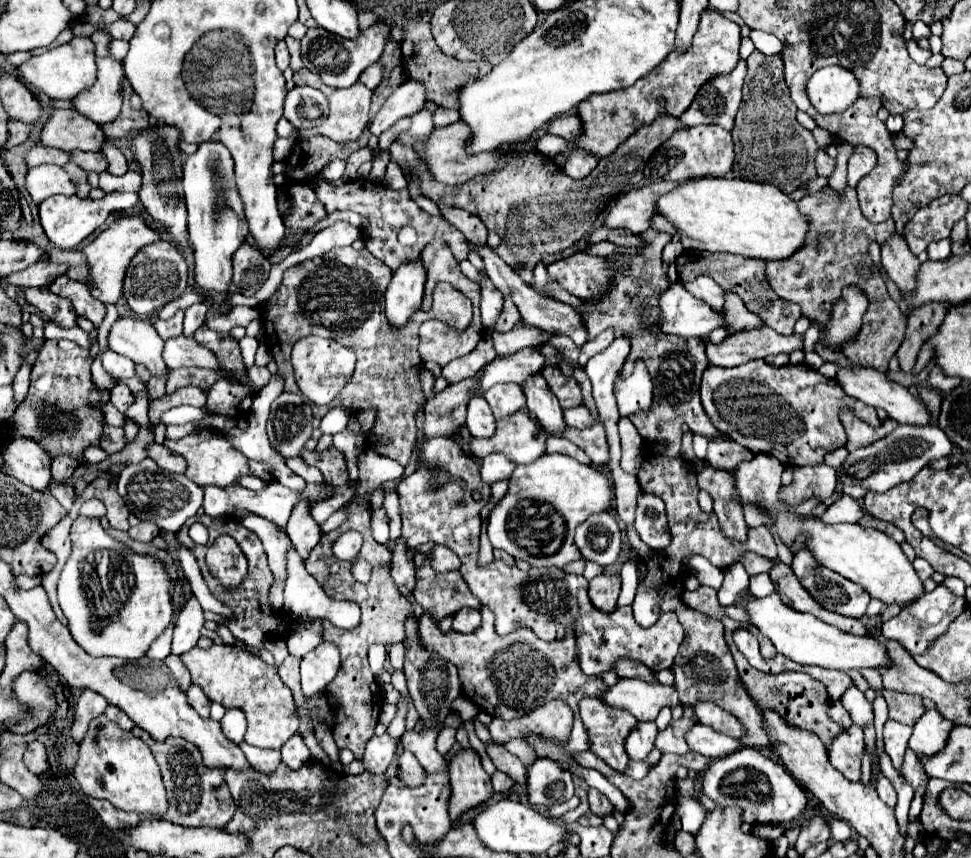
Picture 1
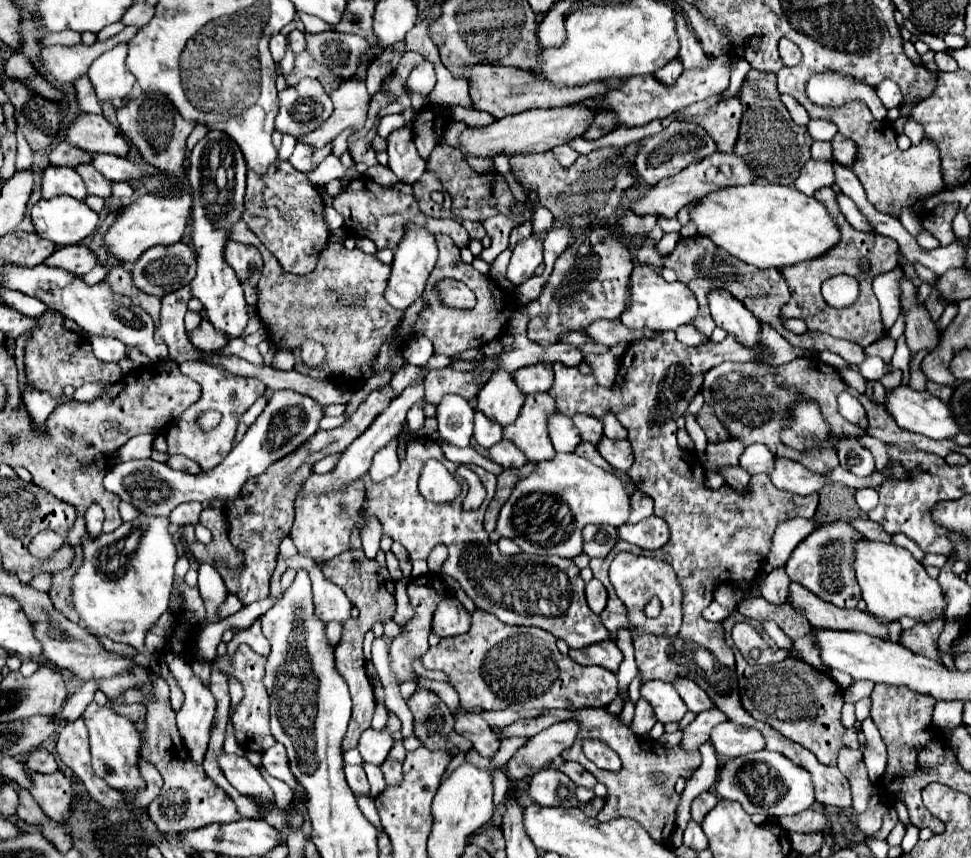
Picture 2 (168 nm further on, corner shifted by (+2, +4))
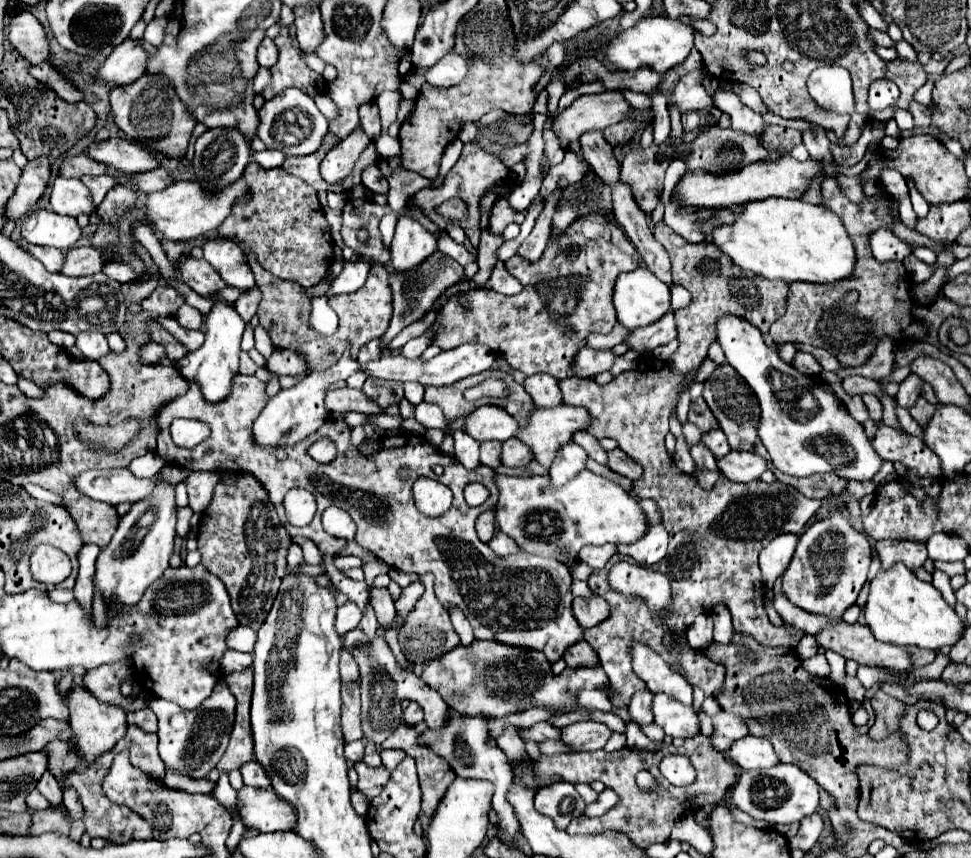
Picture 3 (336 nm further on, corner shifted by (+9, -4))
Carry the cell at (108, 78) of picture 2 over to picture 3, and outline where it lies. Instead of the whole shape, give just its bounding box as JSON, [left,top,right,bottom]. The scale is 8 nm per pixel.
[97,38,149,86]

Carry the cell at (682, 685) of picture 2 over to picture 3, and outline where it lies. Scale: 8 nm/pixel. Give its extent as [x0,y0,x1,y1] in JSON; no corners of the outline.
[629,642,693,704]

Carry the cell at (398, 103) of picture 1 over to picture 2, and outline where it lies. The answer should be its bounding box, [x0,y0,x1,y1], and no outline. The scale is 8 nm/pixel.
[406,60,436,96]

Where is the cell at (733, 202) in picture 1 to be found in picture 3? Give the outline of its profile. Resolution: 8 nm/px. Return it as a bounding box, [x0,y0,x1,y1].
[713,198,855,284]

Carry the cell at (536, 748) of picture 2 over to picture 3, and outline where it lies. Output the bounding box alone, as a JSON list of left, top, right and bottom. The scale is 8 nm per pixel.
[561,722,611,750]

